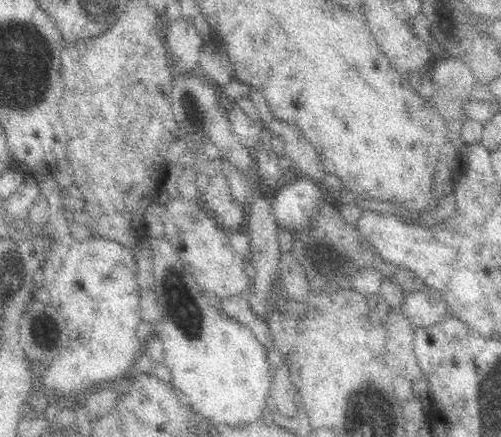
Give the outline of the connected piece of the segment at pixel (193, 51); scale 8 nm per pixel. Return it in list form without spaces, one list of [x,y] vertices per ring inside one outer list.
[[[183,17],[171,23],[166,45],[172,64],[183,72],[197,70],[201,51],[206,46],[193,19],[183,19]]]

